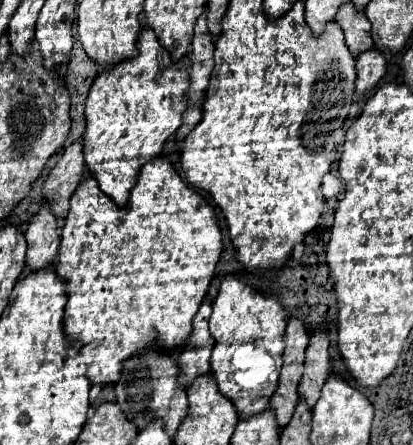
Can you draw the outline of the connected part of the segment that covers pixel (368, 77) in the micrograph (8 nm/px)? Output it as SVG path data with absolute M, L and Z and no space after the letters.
M370 49L362 55L358 55L356 57L356 73L358 73L356 93L362 97L370 89L374 89L378 85L378 81L384 77L384 73L386 73L384 55L376 49Z

